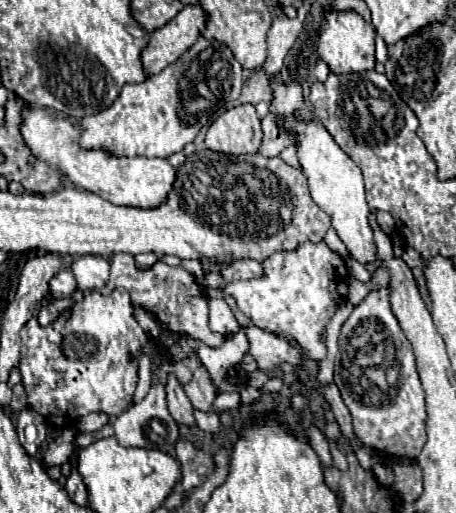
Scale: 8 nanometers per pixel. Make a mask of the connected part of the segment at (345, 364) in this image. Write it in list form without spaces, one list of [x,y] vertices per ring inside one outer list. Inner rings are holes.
[[[389,286],[371,290],[351,312],[339,334],[339,352],[335,356],[335,384],[341,390],[343,402],[351,412],[355,436],[363,446],[369,446],[391,456],[415,458],[425,444],[425,392],[417,378],[413,350],[405,338],[389,304]],[[395,370],[397,378],[387,380],[387,372]]]

